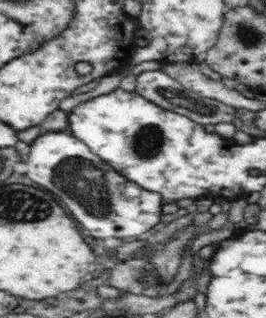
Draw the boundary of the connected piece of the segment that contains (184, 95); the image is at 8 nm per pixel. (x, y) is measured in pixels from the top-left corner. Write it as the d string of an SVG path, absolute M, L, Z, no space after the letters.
M161 69L154 70L154 72L142 72L136 80L138 80L136 82L138 94L144 94L144 98L148 98L150 102L156 102L158 106L164 106L166 110L174 110L178 114L183 114L198 124L204 126L220 124L220 122L232 124L236 120L236 107L228 106L218 100L205 99L196 92L186 92L181 84L178 84L174 78L166 76Z

